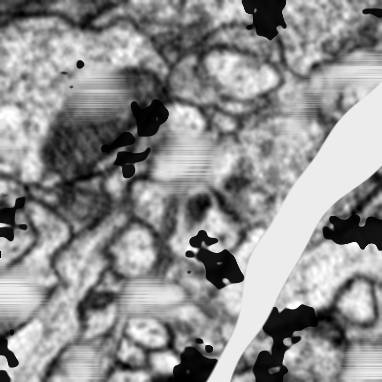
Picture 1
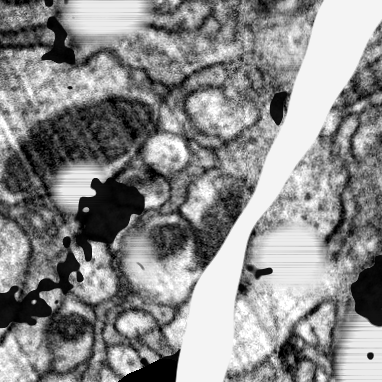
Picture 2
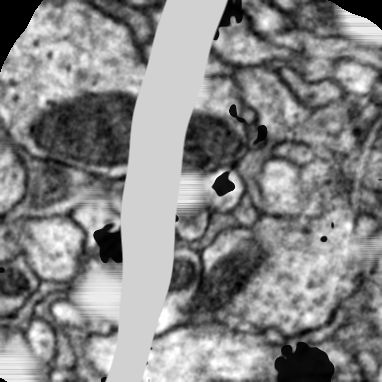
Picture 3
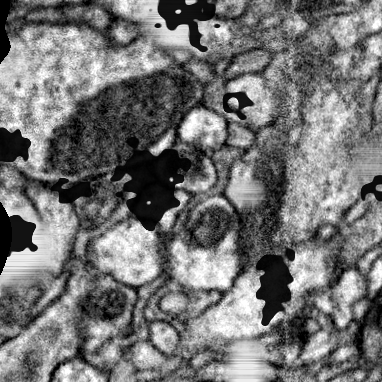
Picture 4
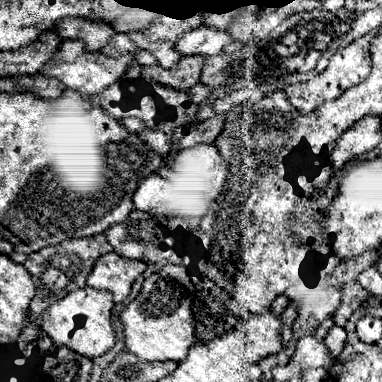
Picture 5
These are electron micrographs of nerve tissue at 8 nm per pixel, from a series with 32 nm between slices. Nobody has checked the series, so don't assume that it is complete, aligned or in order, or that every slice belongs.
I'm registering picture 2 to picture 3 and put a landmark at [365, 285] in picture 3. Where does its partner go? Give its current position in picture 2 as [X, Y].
[353, 170]

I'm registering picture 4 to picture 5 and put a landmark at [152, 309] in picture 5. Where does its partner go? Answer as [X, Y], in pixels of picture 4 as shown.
[196, 240]

